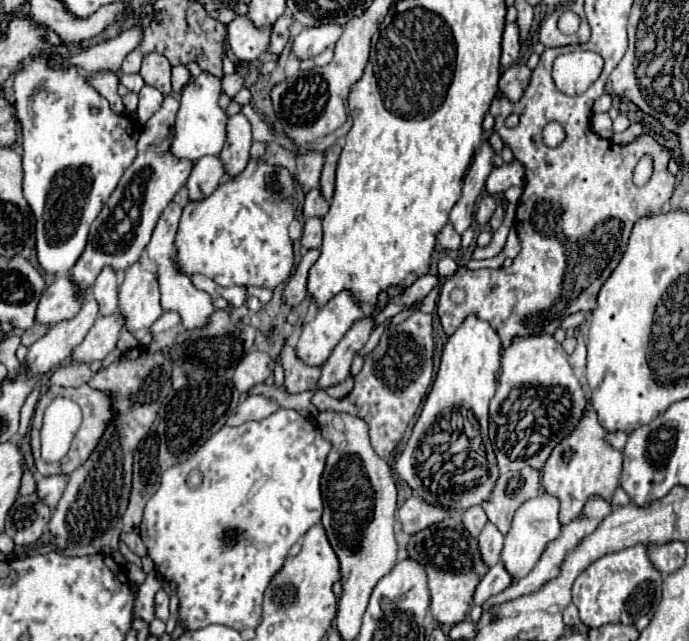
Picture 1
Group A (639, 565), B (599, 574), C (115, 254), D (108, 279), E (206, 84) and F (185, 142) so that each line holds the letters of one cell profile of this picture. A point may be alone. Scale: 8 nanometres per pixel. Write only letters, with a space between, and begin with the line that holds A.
A B
C
D
E F

